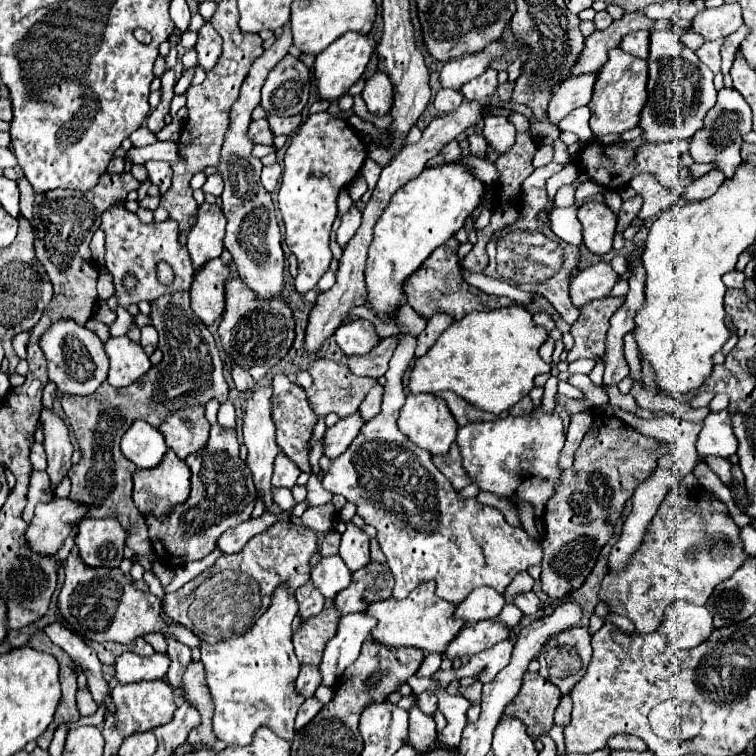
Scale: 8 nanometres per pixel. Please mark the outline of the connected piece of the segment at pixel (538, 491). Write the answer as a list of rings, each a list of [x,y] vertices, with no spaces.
[[[539,405],[523,417],[509,415],[493,423],[473,421],[459,427],[455,443],[459,445],[461,465],[479,491],[507,499],[517,511],[527,503],[533,507],[535,517],[543,517],[545,503],[555,495],[557,485],[561,483],[557,459],[565,445],[565,429],[557,411],[547,413]]]

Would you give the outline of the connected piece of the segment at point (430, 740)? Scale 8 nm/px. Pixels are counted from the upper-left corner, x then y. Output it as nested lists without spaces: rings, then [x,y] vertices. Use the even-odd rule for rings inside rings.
[[[417,705],[409,709],[409,739],[417,753],[429,753],[435,747],[435,721]]]

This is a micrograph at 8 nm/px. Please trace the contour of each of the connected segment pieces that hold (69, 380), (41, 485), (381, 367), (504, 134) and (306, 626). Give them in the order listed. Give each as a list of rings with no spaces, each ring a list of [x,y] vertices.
[[[59,319],[49,325],[49,329],[41,335],[39,347],[47,359],[47,373],[49,381],[57,385],[57,391],[63,395],[89,395],[95,393],[95,389],[107,379],[109,371],[109,357],[105,355],[103,343],[99,337],[77,325],[69,319]]]
[[[33,471],[31,481],[29,481],[29,491],[27,491],[27,505],[23,511],[23,519],[29,523],[33,517],[33,509],[37,503],[47,503],[51,501],[53,495],[49,493],[49,475],[45,471]]]
[[[393,335],[393,337],[387,337],[383,339],[371,353],[367,355],[349,355],[347,357],[347,367],[349,371],[353,371],[355,375],[365,375],[365,377],[373,377],[373,379],[379,379],[387,373],[387,363],[393,355],[393,349],[397,345],[401,335]]]
[[[487,117],[483,121],[483,135],[489,141],[489,147],[497,153],[509,151],[515,143],[515,127],[507,117]]]
[[[327,599],[325,611],[321,611],[321,615],[315,615],[313,619],[301,623],[299,631],[293,635],[295,653],[301,663],[311,663],[311,665],[321,663],[321,655],[327,641],[337,633],[339,617],[341,613]]]

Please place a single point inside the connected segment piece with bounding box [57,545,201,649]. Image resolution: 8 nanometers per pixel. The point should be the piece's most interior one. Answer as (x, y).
(101, 604)

